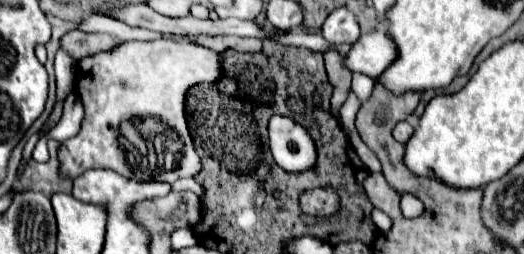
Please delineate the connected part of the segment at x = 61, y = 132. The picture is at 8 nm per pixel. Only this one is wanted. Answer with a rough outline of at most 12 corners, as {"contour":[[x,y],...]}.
{"contour":[[68,96],[60,122],[46,136],[58,142],[78,134],[84,118],[78,96]]}

